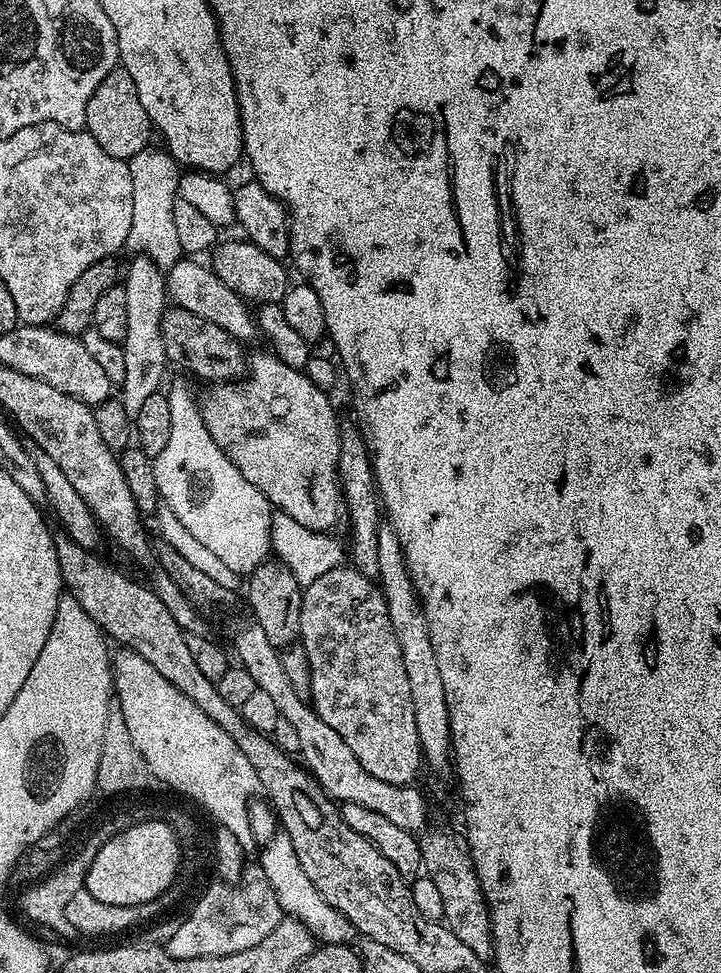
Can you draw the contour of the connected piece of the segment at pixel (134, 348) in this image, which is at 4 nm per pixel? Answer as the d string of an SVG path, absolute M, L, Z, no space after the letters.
M137 255L133 260L136 261L129 266L128 273L122 276L122 286L126 290L126 338L122 345L126 378L118 386L118 399L126 406L126 414L134 418L150 394L161 391L164 367L169 367L170 361L162 342L162 318L169 303L165 273L147 256Z

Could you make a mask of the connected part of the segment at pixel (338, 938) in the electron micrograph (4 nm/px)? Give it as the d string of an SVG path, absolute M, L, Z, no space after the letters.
M275 830L268 836L268 841L264 844L264 849L260 852L258 866L266 874L270 886L274 886L274 894L280 903L280 911L284 914L291 914L295 919L303 922L317 941L325 944L343 944L351 941L354 936L352 923L349 922L330 902L318 894L314 882L306 878L306 870L298 862L294 854L294 846L291 838L283 830Z

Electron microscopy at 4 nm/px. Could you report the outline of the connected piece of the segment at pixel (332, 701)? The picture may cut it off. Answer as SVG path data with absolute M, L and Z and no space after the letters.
M341 566L330 570L322 578L315 579L303 589L303 593L302 643L310 658L310 690L312 691L310 703L312 709L318 714L318 718L322 718L322 722L326 722L326 726L338 730L342 742L346 742L346 746L350 746L350 750L354 750L354 758L358 758L358 762L362 762L362 766L366 766L366 770L370 770L370 774L374 774L374 778L382 778L382 782L390 782L391 784L415 785L416 779L420 776L420 768L425 767L424 750L418 738L418 725L414 723L414 701L410 699L410 681L406 679L406 666L402 663L402 650L398 647L398 637L394 634L394 626L390 626L390 614L386 610L384 594L380 591L379 583L371 576L362 575L357 568Z

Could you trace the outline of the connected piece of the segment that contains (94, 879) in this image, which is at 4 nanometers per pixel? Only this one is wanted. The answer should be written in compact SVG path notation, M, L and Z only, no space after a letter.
M141 819L134 826L122 830L90 862L90 870L84 879L84 888L98 902L110 902L110 906L134 906L158 899L175 884L181 860L177 857L175 830L164 820Z

